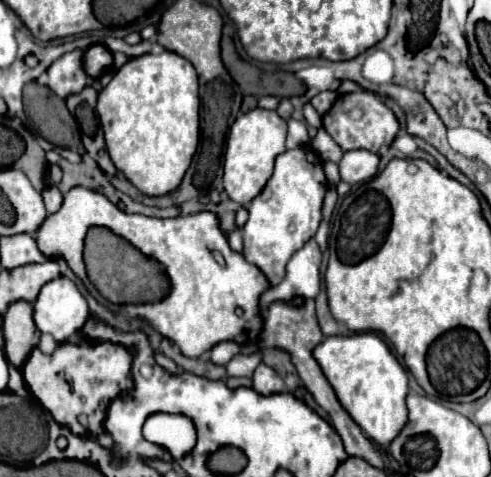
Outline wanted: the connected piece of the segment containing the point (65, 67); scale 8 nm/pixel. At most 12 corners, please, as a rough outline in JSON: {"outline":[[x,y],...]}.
{"outline":[[83,50],[63,54],[49,66],[47,86],[59,98],[89,84]]}

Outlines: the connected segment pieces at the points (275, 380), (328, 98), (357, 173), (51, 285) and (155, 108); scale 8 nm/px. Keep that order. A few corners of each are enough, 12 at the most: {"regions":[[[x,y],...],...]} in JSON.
{"regions":[[[259,364],[253,388],[259,394],[283,392],[285,384],[277,372]],[[325,90],[309,102],[319,114],[331,108],[337,92]],[[367,150],[345,152],[339,162],[347,184],[371,180],[379,156]],[[47,282],[35,304],[35,324],[63,344],[89,320],[77,286]],[[156,45],[97,102],[113,164],[147,196],[201,136],[197,72]]]}

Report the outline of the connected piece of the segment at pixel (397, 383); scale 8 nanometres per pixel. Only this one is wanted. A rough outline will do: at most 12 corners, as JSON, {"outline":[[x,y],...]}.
{"outline":[[373,332],[313,356],[349,416],[387,448],[407,424],[407,372]]}

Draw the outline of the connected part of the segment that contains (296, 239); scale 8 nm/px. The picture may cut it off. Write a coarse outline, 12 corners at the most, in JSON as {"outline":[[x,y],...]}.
{"outline":[[311,148],[275,158],[243,256],[275,286],[315,236],[327,190]]}

